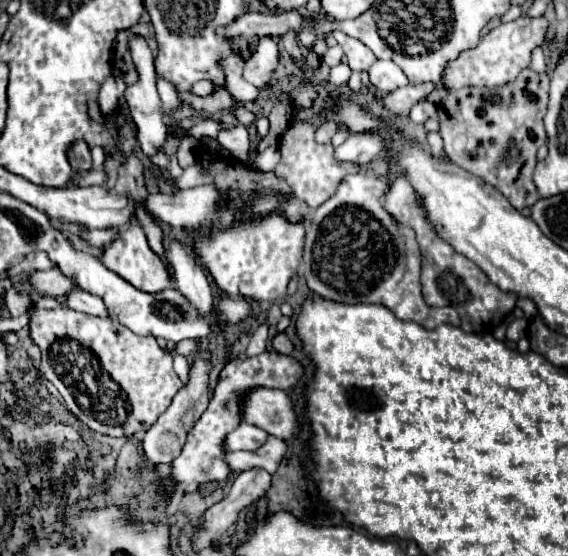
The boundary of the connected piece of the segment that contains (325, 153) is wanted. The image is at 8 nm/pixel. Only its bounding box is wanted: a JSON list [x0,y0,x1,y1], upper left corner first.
[272,122,388,210]

